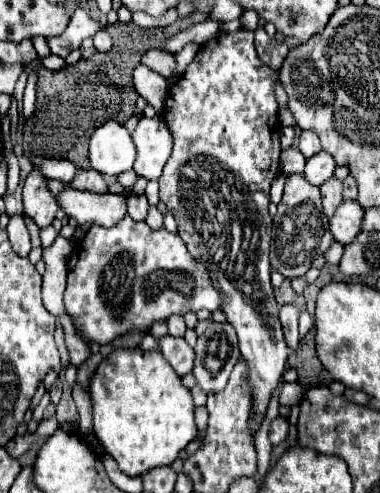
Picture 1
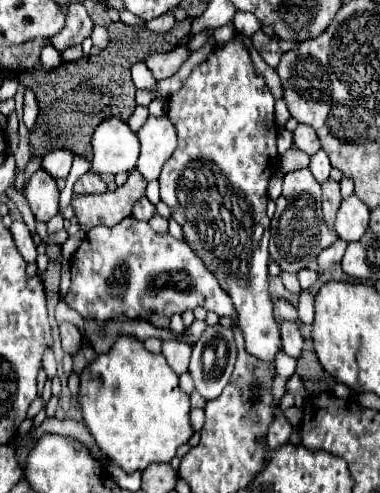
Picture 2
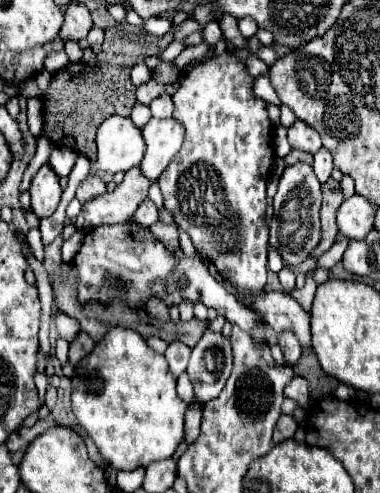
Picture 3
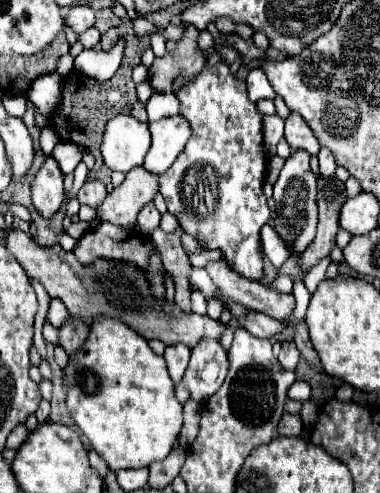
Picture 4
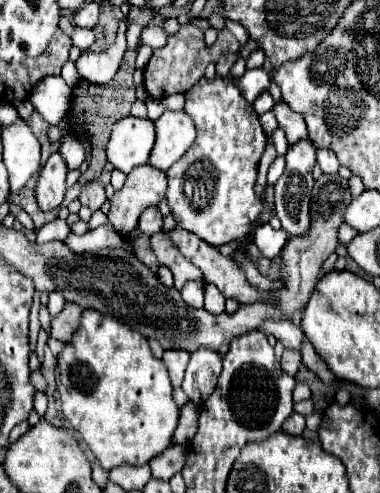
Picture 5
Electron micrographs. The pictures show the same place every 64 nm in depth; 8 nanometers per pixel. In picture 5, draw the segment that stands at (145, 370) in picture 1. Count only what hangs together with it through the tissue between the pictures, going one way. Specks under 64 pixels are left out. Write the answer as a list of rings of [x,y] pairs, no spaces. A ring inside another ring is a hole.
[[[84,310],[80,330],[74,334],[72,342],[64,346],[64,352],[58,358],[56,378],[58,388],[62,390],[60,400],[64,418],[90,446],[104,470],[112,470],[120,464],[148,464],[170,446],[178,426],[180,408],[172,398],[172,384],[168,380],[164,362],[154,358],[148,340],[140,336],[140,332],[132,332],[132,328],[126,324],[120,324],[110,316],[102,316],[96,310]]]

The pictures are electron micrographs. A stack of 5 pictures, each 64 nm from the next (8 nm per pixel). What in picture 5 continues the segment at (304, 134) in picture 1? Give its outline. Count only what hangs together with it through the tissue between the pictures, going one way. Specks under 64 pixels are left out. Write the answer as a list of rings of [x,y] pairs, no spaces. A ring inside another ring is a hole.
[[[284,102],[276,104],[274,106],[274,114],[278,118],[278,124],[280,128],[286,132],[286,138],[288,138],[288,144],[298,144],[300,140],[308,140],[308,130],[306,130],[306,124],[304,124],[304,118],[298,114],[298,112],[292,112]]]

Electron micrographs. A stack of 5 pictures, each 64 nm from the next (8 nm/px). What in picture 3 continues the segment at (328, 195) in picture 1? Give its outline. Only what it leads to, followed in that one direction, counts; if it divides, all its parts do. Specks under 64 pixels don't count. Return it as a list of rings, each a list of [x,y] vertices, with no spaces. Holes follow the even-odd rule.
[[[330,178],[328,182],[322,184],[322,210],[320,210],[320,220],[322,220],[322,242],[320,246],[312,252],[314,258],[318,258],[320,254],[324,254],[332,244],[334,244],[334,238],[338,234],[338,228],[336,228],[336,212],[342,204],[342,190],[340,190],[340,184]]]

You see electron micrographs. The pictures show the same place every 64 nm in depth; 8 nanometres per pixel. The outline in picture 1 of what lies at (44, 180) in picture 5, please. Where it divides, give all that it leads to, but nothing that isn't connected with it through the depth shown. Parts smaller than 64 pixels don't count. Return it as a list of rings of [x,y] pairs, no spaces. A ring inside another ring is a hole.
[[[32,170],[32,174],[26,178],[22,202],[24,202],[24,214],[32,218],[32,222],[38,228],[46,228],[52,224],[58,206],[52,192],[46,188],[44,176],[38,170]]]

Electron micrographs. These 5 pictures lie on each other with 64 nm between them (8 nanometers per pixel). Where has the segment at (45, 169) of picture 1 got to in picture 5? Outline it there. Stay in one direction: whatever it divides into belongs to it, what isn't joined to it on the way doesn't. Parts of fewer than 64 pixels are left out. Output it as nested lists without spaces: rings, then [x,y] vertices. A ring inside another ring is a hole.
[[[64,136],[60,140],[58,152],[60,152],[60,156],[64,156],[68,170],[76,170],[84,162],[84,146],[74,136]]]

